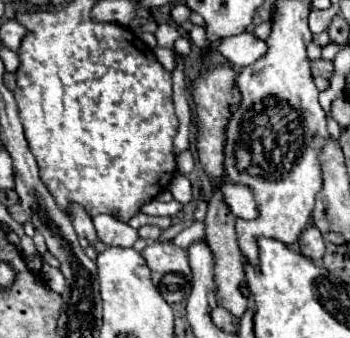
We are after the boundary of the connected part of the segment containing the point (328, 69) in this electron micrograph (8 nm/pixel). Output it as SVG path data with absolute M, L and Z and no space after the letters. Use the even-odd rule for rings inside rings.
M323 59L311 61L311 71L313 71L313 77L323 75L329 80L333 75L333 61L323 61Z

